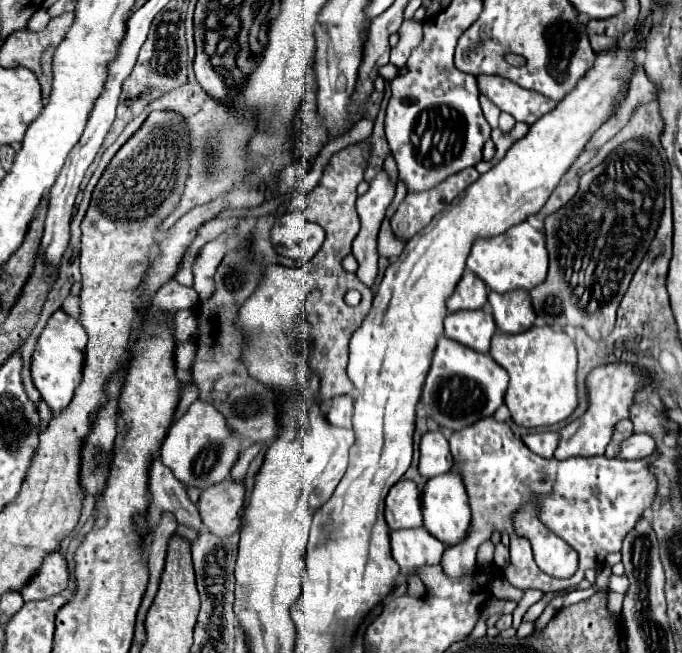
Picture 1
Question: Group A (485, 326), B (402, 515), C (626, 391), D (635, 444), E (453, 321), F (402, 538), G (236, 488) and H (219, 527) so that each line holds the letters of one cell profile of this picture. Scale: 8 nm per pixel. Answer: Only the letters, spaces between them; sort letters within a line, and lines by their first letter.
A E
B
C
D
F
G H

